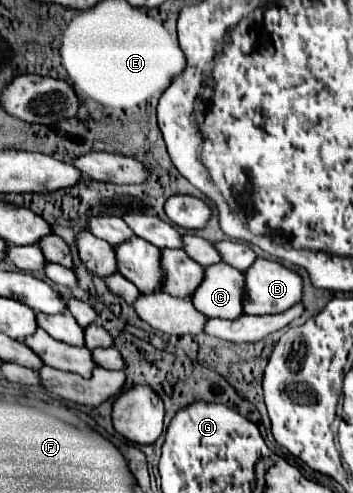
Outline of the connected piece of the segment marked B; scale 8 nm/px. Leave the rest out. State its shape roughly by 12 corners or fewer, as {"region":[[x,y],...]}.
{"region":[[257,258],[245,272],[245,314],[299,304],[303,280]]}

